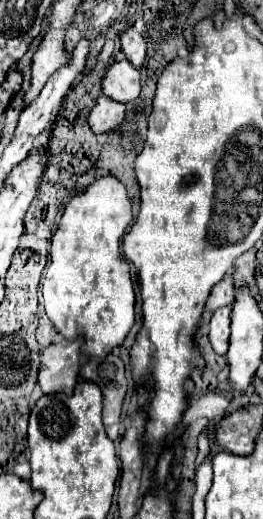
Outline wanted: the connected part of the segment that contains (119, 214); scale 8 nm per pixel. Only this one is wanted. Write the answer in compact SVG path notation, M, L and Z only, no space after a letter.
M112 175L96 179L84 193L72 197L66 205L64 215L60 219L58 231L52 237L50 263L44 269L42 279L42 295L44 309L56 331L72 341L84 337L82 355L86 357L104 357L114 347L120 347L134 325L134 287L130 279L130 265L124 259L120 249L120 239L126 233L126 227L132 223L132 201L128 197L126 187Z

